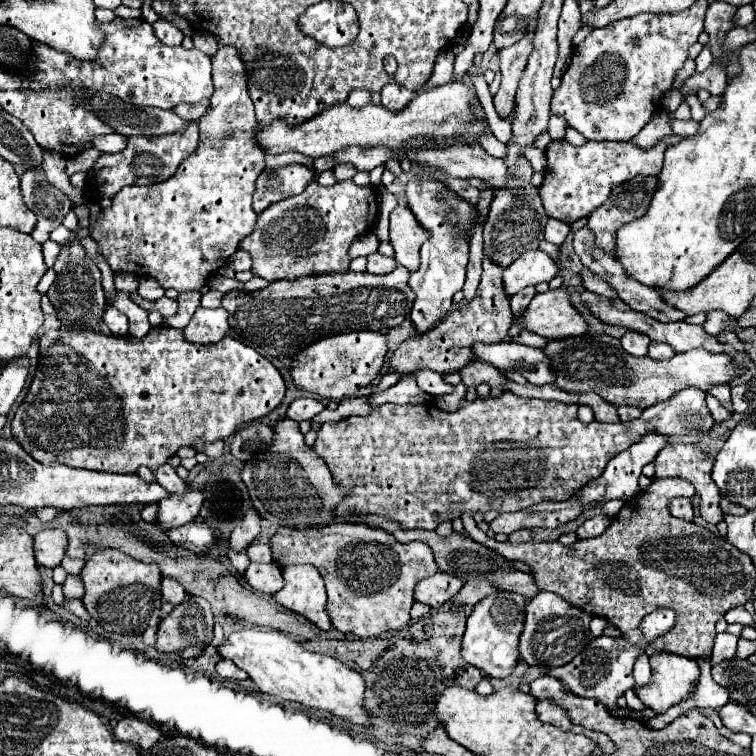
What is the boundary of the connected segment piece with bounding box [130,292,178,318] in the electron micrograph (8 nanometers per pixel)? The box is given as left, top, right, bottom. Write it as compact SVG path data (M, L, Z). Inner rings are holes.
M134 292L134 294L130 294L132 296L132 300L140 306L140 308L144 308L144 310L158 310L164 318L166 316L172 316L172 314L176 314L176 310L178 310L178 302L176 300L166 298L160 298L160 300L154 300L154 302L150 302L150 300L144 300L138 292Z

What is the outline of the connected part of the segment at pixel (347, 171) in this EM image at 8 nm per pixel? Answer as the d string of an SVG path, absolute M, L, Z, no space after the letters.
M338 164L334 166L334 176L338 182L344 182L344 180L350 180L358 170L352 166L352 164Z

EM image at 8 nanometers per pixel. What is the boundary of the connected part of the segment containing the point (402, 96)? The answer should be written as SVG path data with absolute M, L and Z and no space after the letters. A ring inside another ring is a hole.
M386 84L382 88L382 104L384 108L390 108L394 112L400 112L400 108L404 108L404 104L408 104L408 100L412 100L414 92L398 86L398 84Z

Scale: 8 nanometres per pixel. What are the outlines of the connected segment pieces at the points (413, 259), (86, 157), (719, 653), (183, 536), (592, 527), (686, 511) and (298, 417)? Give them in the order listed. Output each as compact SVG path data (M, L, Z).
M396 206L396 210L390 214L390 242L396 250L396 262L414 272L420 264L420 246L424 244L424 240L428 240L428 232L424 232L424 228L416 224L416 216L408 212L408 206Z
M90 148L90 150L86 150L86 152L82 152L82 154L78 154L76 158L72 158L72 160L68 160L68 176L72 176L74 172L88 172L88 168L100 158L100 150L96 150L96 148Z
M728 632L718 634L716 644L714 644L714 652L712 652L712 658L710 658L710 666L716 666L724 660L734 658L736 642L738 642L738 636L734 636L734 634L728 634Z
M190 522L182 528L166 530L166 534L176 546L182 546L194 554L206 554L216 544L216 536L208 524Z
M594 516L594 518L586 520L586 522L578 528L576 536L578 536L578 538L594 538L594 536L602 534L608 524L610 524L610 518L608 518L608 516Z
M676 498L676 500L672 500L672 502L668 504L668 508L670 508L672 516L682 518L682 520L692 520L692 516L694 516L690 498Z
M298 398L290 404L286 416L296 420L296 422L302 422L302 420L312 420L316 414L320 414L324 410L324 406L314 400L314 398Z

